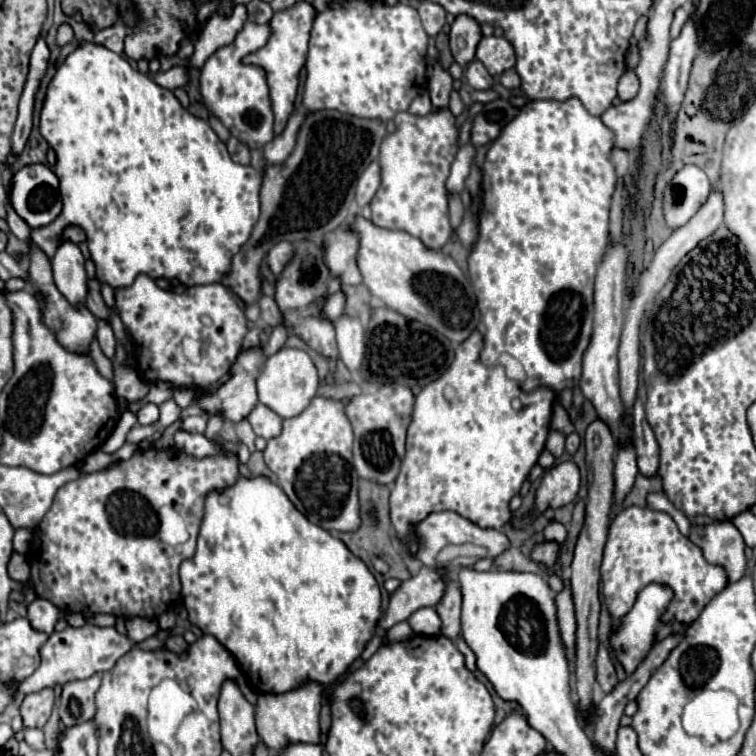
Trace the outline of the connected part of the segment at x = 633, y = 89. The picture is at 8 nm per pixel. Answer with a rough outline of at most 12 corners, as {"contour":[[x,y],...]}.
{"contour":[[626,71],[618,83],[620,101],[638,95],[640,81],[634,71]]}

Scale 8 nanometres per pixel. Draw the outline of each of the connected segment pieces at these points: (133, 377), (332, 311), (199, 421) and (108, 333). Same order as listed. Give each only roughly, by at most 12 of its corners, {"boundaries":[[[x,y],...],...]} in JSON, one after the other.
{"boundaries":[[[114,363],[116,395],[128,401],[146,397],[148,383],[136,371]],[[336,291],[328,297],[322,315],[330,321],[342,315],[346,295]],[[186,417],[182,429],[204,433],[208,417]],[[98,319],[96,339],[106,353],[114,359],[116,339],[112,325]]]}

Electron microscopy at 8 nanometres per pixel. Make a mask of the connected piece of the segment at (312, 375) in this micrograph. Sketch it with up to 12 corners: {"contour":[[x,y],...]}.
{"contour":[[282,347],[256,379],[258,399],[296,417],[318,389],[306,351]]}

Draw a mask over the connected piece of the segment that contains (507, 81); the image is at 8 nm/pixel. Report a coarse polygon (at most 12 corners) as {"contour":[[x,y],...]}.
{"contour":[[514,69],[498,77],[506,89],[520,87],[520,77]]}

